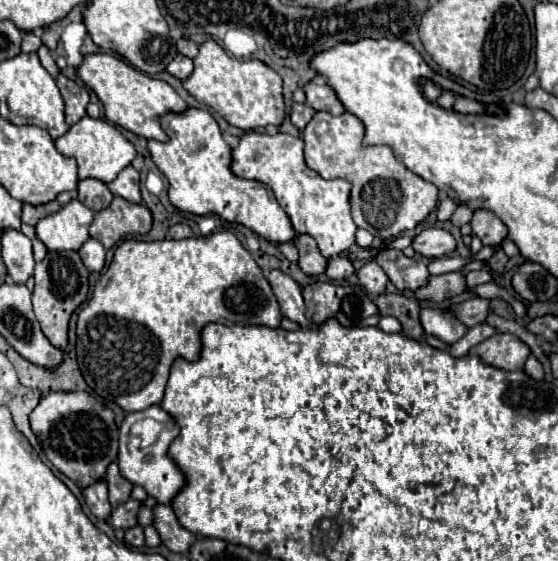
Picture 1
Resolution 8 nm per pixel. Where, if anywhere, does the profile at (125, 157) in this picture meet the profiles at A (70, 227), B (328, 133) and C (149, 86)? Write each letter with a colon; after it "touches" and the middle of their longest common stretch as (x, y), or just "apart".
A: apart
B: apart
C: touches (108, 120)

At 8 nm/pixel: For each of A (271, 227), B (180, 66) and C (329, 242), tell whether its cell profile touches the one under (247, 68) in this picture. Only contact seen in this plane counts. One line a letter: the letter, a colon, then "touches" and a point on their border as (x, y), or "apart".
A: touches (210, 109)
B: touches (191, 70)
C: touches (254, 130)

